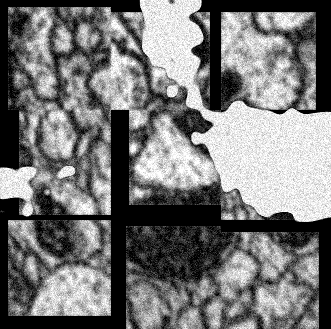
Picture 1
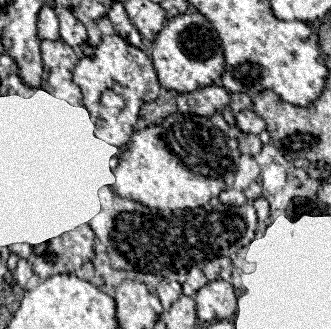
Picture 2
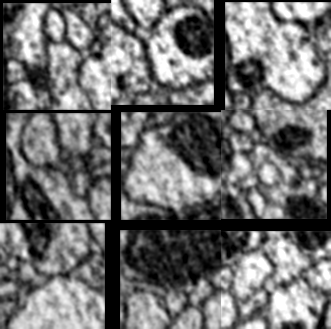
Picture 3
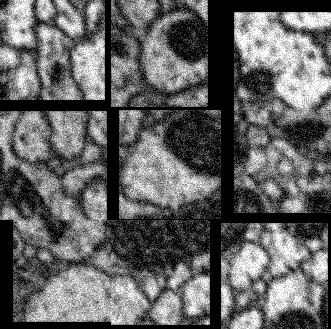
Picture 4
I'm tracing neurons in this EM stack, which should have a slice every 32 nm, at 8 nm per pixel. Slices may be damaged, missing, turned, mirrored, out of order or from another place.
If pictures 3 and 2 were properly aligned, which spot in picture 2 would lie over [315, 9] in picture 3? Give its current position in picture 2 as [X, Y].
[316, 8]

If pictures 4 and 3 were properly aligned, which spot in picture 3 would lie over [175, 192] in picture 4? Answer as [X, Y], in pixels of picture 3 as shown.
[177, 194]

